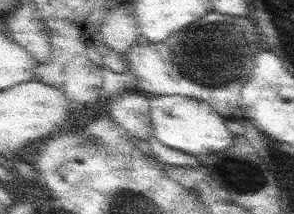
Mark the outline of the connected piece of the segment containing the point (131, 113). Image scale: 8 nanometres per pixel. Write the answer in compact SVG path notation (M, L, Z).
M128 92L112 100L106 108L110 110L114 124L130 140L144 144L148 138L154 136L150 130L150 96Z

